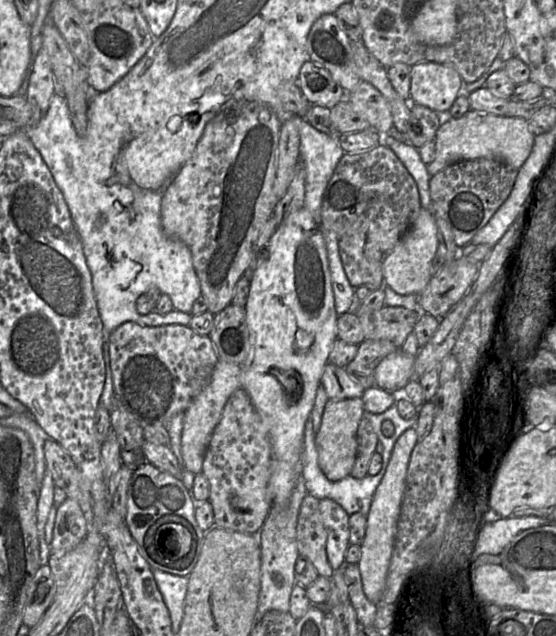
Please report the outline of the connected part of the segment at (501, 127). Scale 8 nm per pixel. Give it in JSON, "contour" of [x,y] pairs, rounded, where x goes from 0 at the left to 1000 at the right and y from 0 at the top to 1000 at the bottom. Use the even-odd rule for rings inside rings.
{"contour":[[[845,171],[831,184],[811,184],[791,197],[782,215],[782,248],[768,259],[768,267],[779,277],[817,255],[862,248],[892,250],[935,266],[957,237],[960,217],[950,189]]]}

